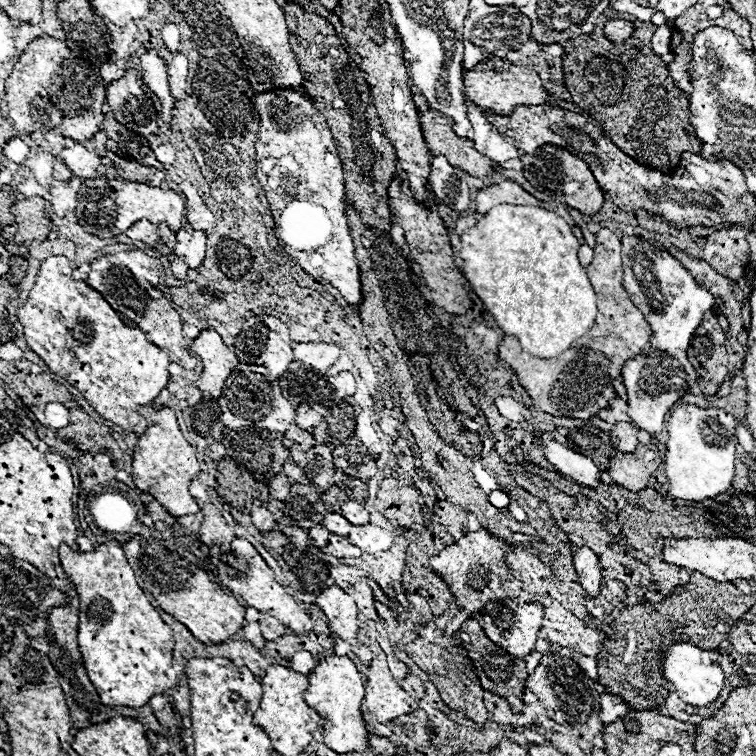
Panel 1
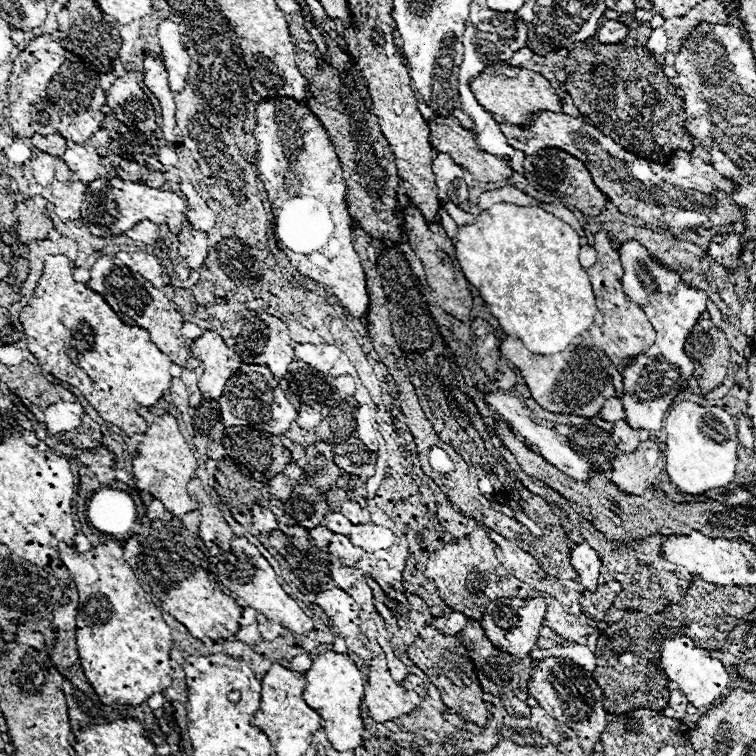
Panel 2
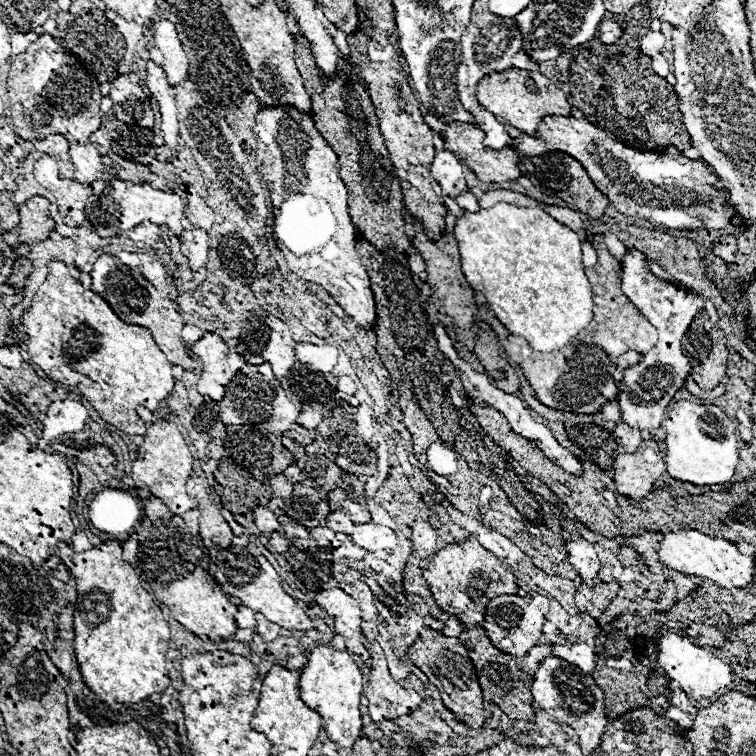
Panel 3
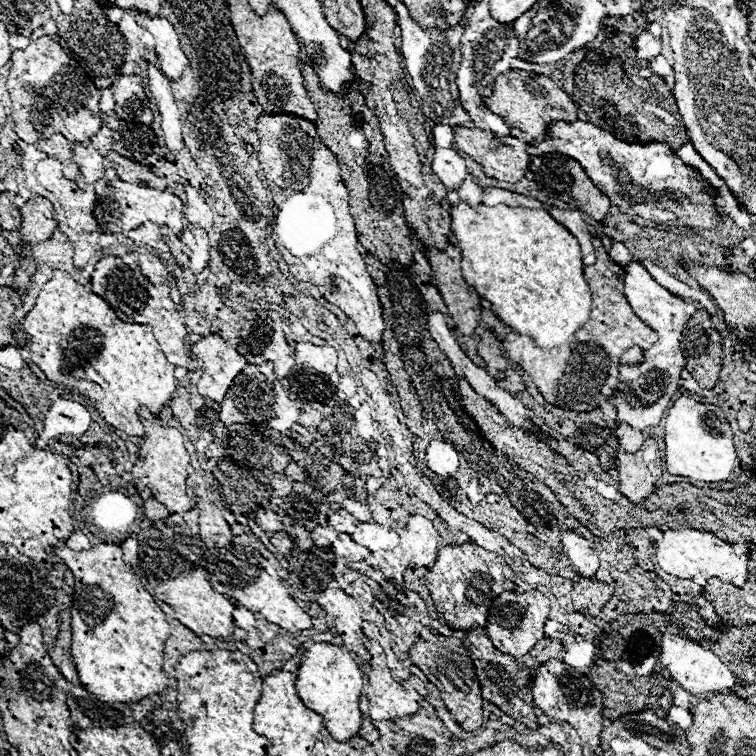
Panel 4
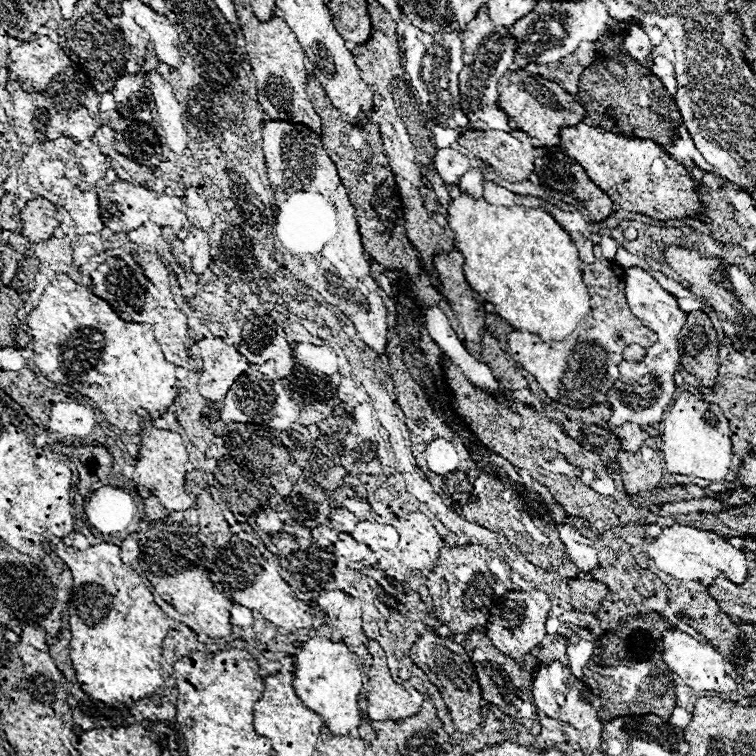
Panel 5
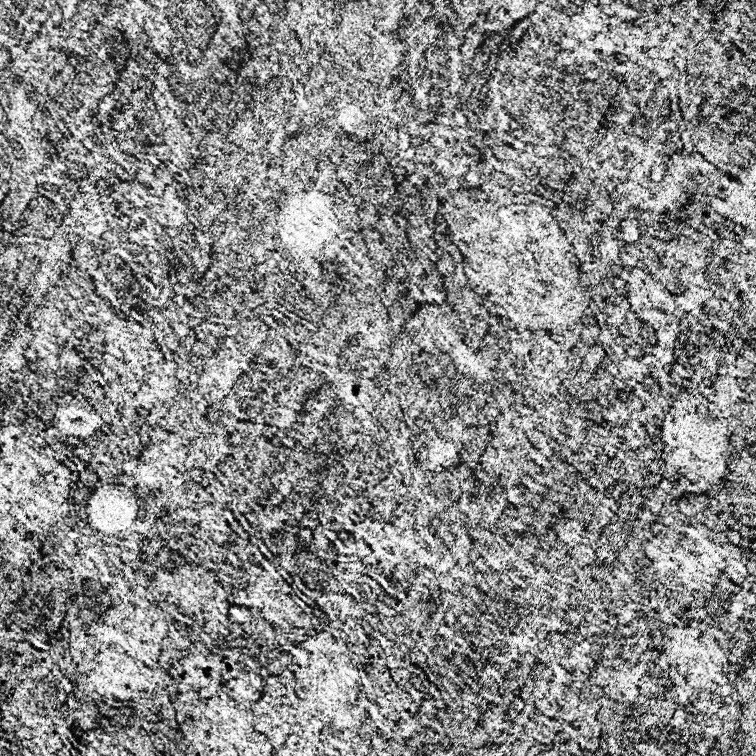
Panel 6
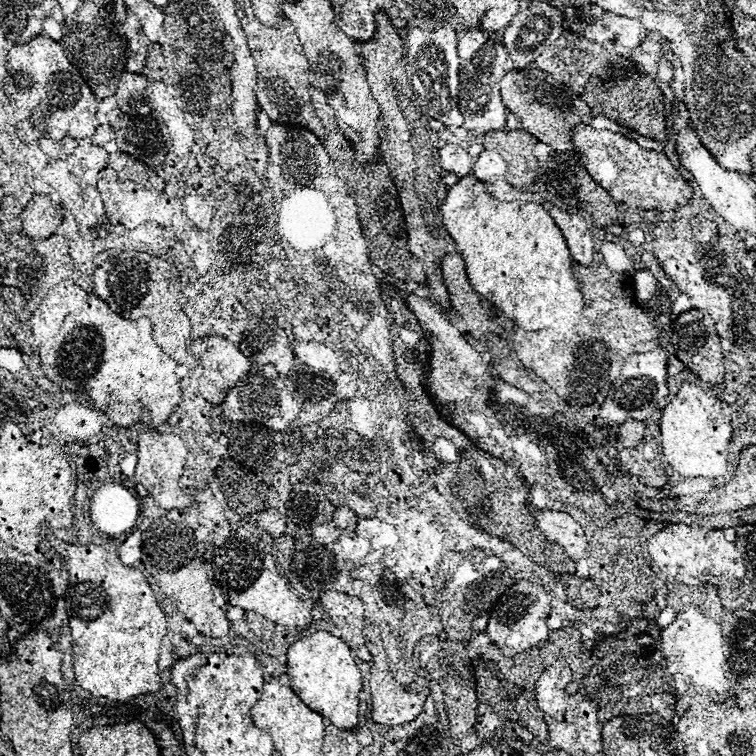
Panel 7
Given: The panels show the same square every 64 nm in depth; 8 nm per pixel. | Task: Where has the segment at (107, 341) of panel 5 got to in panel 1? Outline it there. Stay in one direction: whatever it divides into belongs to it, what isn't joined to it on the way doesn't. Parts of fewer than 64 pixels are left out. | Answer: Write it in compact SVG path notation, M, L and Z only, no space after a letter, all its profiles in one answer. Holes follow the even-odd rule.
M52 256L42 262L36 284L30 290L28 302L22 308L18 308L16 316L24 326L24 334L30 350L36 352L54 374L66 378L68 384L78 388L82 396L88 400L88 404L104 420L110 420L122 430L134 434L142 434L146 430L146 420L140 414L136 414L136 408L154 402L160 390L166 388L170 380L168 374L170 358L166 352L162 352L158 346L146 340L144 330L126 326L118 318L118 314L110 308L110 304L102 298L100 292L90 288L86 282L74 280L72 266L66 256Z

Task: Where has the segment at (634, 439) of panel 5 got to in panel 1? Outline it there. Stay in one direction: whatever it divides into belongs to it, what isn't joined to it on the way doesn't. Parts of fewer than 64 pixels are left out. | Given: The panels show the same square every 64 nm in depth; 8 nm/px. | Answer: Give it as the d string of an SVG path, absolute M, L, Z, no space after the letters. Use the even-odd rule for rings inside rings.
M616 422L612 428L612 442L620 452L632 452L638 446L638 438L636 438L636 426L628 424L628 422Z

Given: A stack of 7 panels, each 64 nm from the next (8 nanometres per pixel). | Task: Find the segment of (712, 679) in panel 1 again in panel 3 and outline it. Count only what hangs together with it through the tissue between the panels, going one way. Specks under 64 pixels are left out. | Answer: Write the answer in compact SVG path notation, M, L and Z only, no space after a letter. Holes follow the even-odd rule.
M672 632L664 634L664 638L660 638L660 644L658 644L658 662L666 670L666 674L672 680L676 680L680 684L680 688L690 698L696 698L696 700L700 700L700 698L712 698L712 696L720 694L722 690L726 690L726 686L732 680L728 664L724 664L720 658L716 658L710 650L700 648L700 646L692 644L688 638L672 634Z

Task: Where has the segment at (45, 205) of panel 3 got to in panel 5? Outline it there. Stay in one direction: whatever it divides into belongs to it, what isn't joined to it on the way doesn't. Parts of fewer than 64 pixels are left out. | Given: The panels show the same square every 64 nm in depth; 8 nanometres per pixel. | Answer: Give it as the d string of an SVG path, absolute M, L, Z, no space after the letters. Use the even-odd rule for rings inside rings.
M36 196L22 210L22 236L30 242L40 242L52 238L52 202Z

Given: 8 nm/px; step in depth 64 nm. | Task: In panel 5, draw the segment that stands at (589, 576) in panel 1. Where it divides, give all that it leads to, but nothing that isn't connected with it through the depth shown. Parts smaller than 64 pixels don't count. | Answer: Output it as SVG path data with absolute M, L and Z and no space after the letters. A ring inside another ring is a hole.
M558 524L558 536L562 544L566 546L568 558L580 568L580 570L592 570L598 564L598 554L592 548L592 542L582 536L582 532L572 524Z

